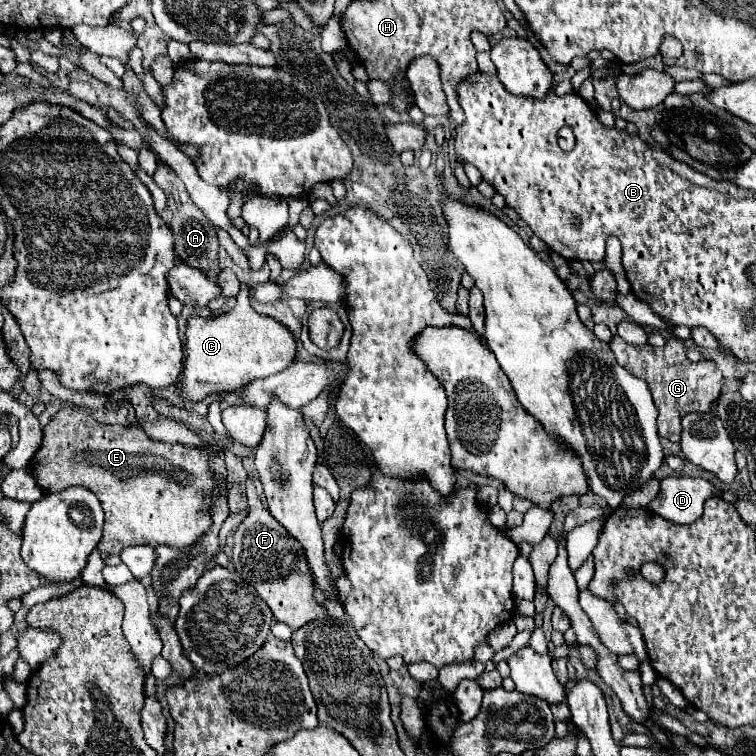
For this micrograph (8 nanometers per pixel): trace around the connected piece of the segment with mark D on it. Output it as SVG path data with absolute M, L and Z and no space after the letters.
M665 477L649 509L667 521L691 525L703 515L703 503L719 491L699 477Z

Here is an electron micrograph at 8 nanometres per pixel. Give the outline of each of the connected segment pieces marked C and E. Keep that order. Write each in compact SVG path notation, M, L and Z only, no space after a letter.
M247 285L237 305L217 317L191 315L187 319L187 345L179 375L179 393L185 401L203 401L211 393L233 393L255 379L275 375L295 361L295 337L279 321L255 313L247 297Z
M61 409L51 421L43 427L43 441L35 457L31 459L31 471L41 491L55 493L63 491L71 485L87 487L101 501L101 509L105 513L105 529L103 539L97 551L107 555L119 555L129 545L169 545L183 549L195 543L209 527L209 503L211 489L215 485L209 473L211 453L185 445L167 445L163 441L155 441L145 435L141 427L125 427L125 425L103 425L95 421L89 413L81 409Z

